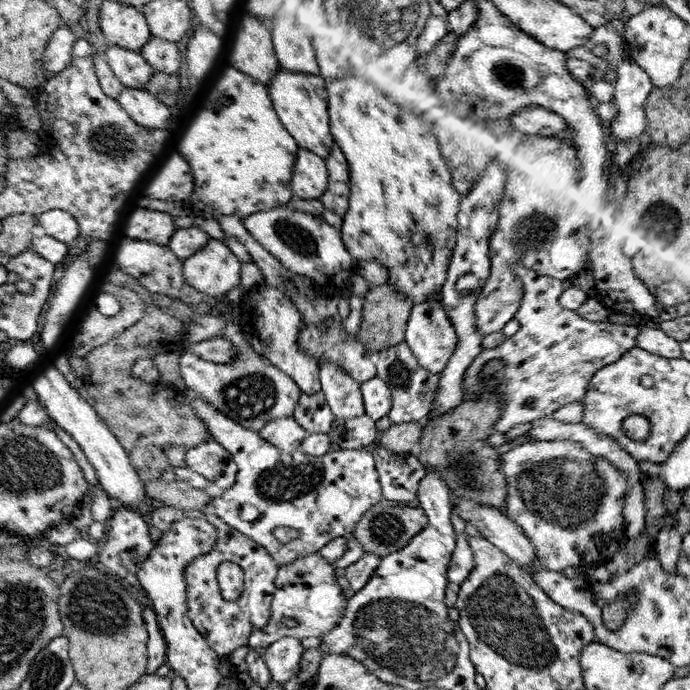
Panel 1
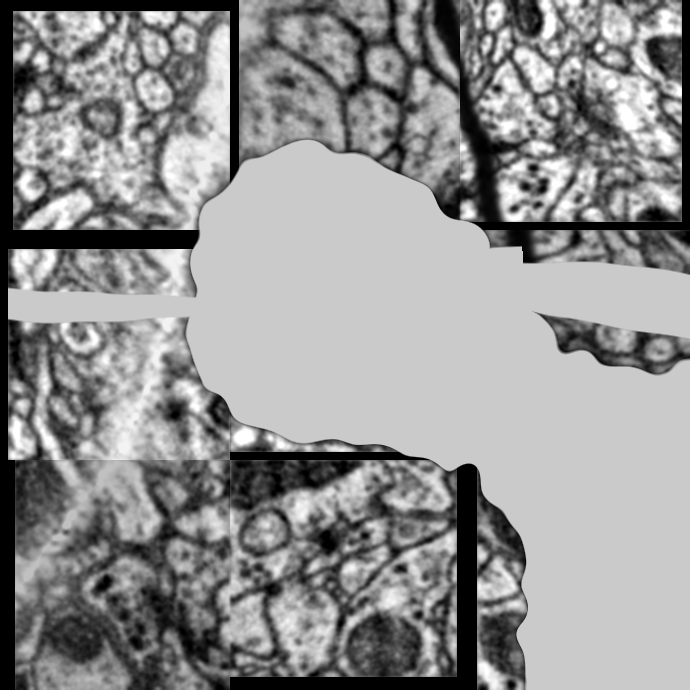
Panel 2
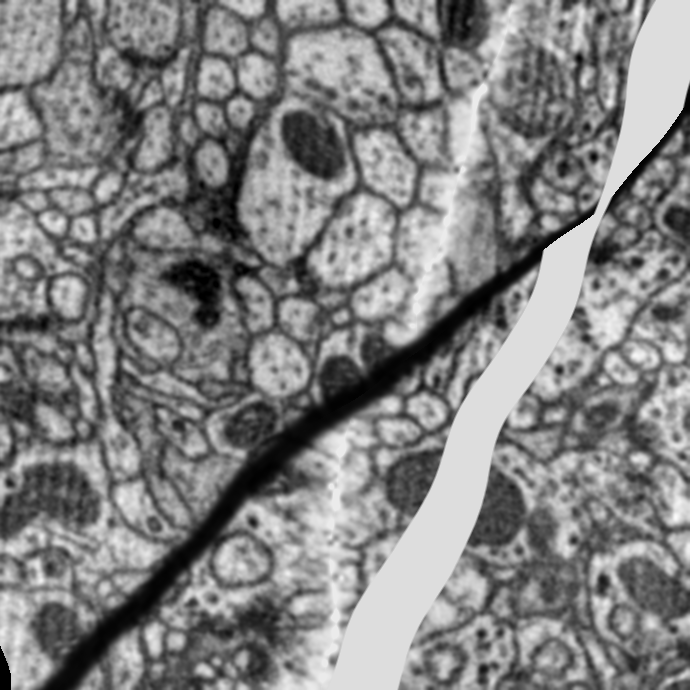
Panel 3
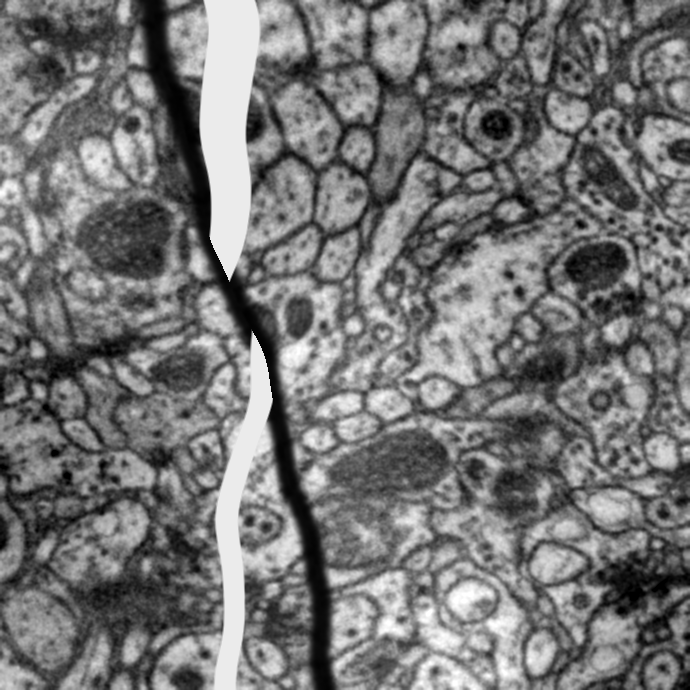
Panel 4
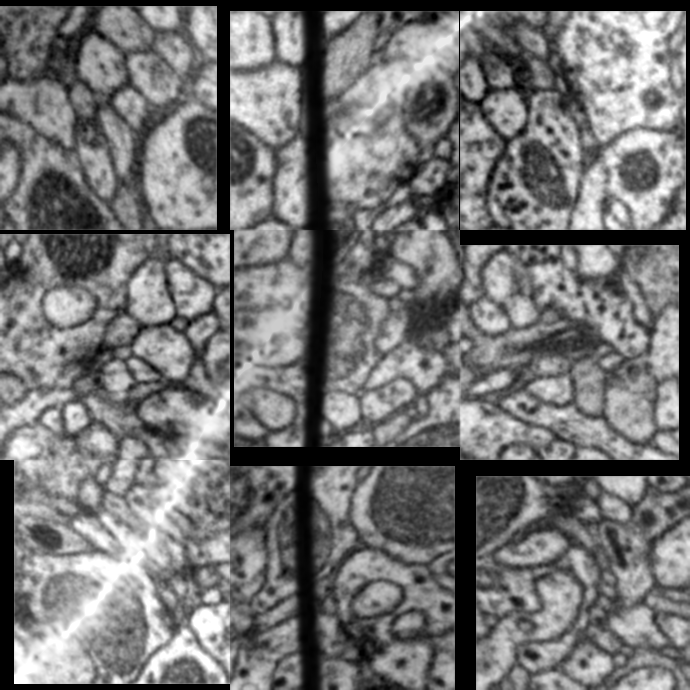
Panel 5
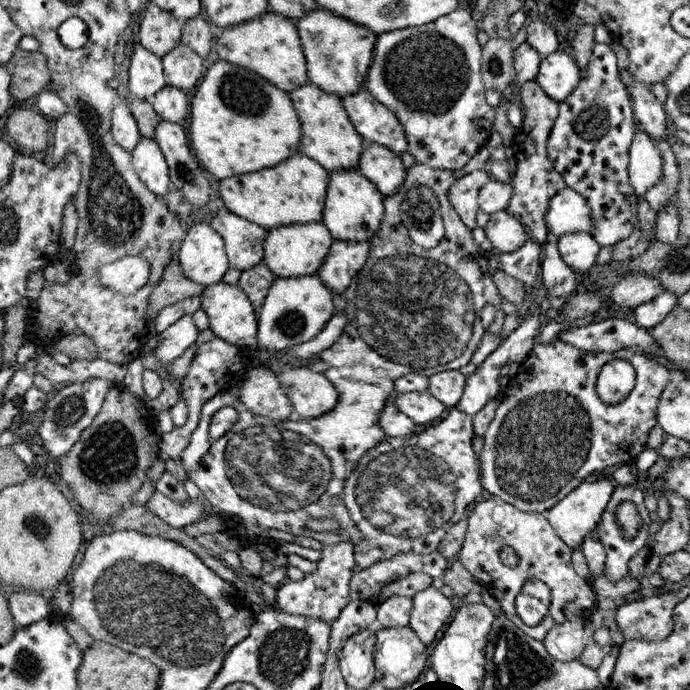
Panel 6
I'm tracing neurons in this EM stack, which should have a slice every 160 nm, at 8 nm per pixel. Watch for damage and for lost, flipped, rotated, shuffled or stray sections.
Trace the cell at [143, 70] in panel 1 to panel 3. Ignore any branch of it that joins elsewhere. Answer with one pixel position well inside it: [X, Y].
[210, 118]

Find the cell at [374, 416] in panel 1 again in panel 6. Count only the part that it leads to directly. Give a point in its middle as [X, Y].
[448, 386]

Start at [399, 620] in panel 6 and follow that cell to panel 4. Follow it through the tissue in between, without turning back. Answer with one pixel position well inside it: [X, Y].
[302, 625]

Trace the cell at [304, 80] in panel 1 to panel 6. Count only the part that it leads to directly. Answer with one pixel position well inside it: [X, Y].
[355, 206]

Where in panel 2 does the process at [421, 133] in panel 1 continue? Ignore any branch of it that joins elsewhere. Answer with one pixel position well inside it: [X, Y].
[449, 164]

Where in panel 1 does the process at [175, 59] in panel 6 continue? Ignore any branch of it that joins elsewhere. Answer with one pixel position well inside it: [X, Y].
[169, 20]

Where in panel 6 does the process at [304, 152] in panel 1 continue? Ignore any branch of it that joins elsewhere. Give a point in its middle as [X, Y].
[300, 249]

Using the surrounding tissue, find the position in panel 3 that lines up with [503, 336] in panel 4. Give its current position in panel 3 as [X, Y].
[594, 370]

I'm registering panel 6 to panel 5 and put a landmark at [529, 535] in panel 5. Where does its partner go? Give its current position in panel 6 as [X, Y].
[593, 476]

